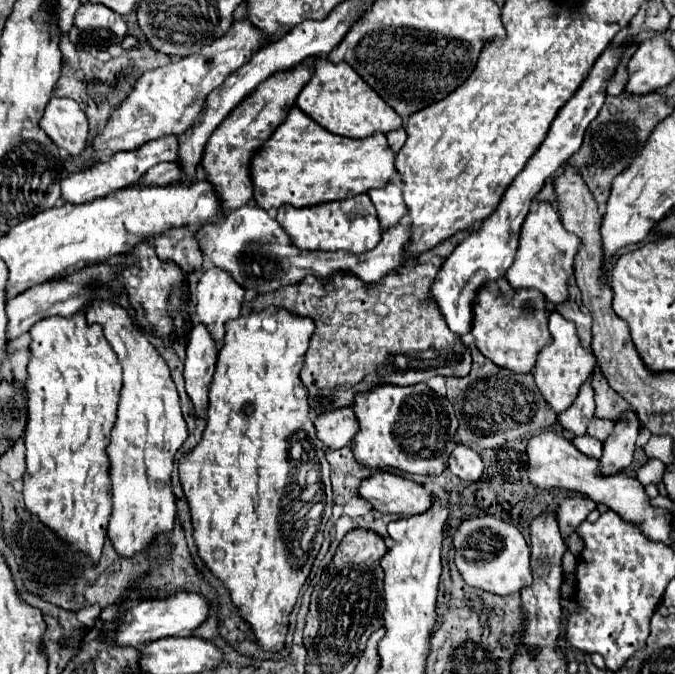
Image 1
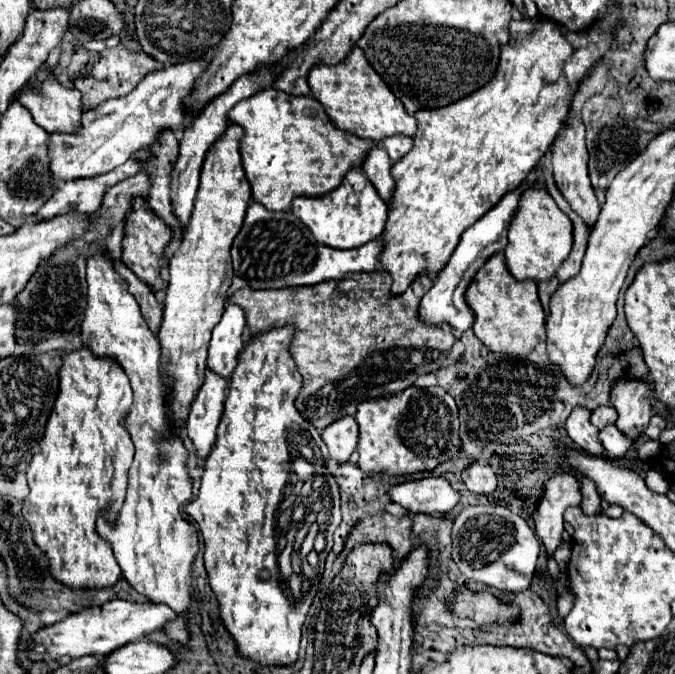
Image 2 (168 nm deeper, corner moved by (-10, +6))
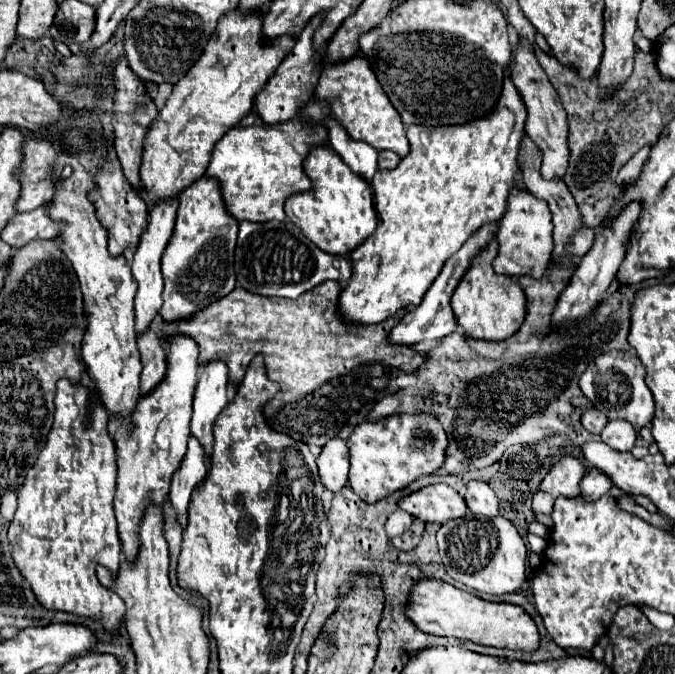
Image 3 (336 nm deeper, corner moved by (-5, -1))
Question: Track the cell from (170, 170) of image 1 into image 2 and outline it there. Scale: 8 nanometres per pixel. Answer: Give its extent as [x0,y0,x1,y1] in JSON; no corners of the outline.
[16,172,162,344]

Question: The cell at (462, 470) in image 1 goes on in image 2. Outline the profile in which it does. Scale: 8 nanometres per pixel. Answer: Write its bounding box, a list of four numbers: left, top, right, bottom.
[462,462,496,494]

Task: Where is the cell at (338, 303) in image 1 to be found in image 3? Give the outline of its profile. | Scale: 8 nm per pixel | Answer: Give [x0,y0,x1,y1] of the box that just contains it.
[159,281,427,447]

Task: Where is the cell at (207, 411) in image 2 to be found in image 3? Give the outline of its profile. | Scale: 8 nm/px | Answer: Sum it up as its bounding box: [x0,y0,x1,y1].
[169,439,207,529]

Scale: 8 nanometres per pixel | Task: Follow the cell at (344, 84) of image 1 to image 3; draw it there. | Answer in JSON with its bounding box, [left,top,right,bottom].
[315,57,409,157]

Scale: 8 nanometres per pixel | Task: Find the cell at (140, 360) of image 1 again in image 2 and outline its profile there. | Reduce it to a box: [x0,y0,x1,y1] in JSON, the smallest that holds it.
[82,256,198,644]

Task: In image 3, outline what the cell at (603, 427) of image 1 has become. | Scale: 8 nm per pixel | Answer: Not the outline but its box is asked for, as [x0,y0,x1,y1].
[581,407,607,435]

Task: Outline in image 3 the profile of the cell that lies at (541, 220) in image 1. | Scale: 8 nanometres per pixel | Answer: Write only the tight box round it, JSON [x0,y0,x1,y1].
[493,189,553,279]

